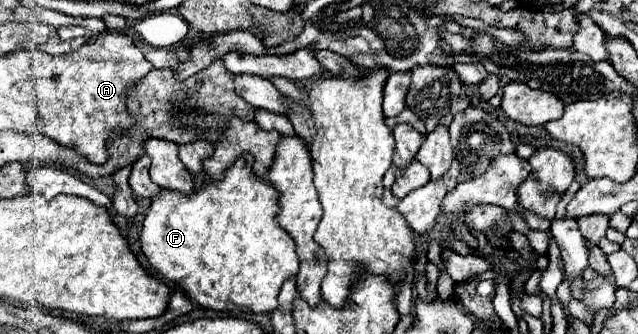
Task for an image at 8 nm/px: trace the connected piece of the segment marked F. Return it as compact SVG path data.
M243 153L223 179L207 181L191 195L161 189L153 197L149 213L143 221L141 245L149 263L167 279L175 281L197 305L231 313L271 313L277 309L277 295L287 277L299 269L291 235L275 221L279 213L279 193L263 177L253 173L251 153Z

